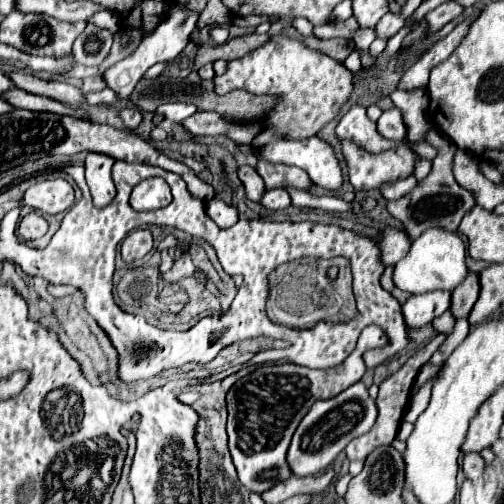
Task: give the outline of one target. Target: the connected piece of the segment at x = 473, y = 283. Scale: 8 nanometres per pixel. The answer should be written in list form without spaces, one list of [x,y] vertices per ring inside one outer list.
[[[474,272],[468,274],[468,278],[452,292],[452,306],[450,312],[452,316],[458,318],[466,318],[470,314],[470,310],[474,308],[476,300],[478,300],[478,292],[480,292],[480,284],[478,284],[478,276]]]

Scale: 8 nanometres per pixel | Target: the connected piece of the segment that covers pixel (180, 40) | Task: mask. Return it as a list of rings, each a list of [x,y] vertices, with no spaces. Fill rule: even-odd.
[[[182,2],[176,4],[174,10],[170,12],[168,20],[164,20],[150,36],[146,36],[144,42],[140,42],[140,46],[136,48],[136,52],[128,54],[124,60],[120,60],[118,64],[114,64],[112,68],[106,70],[104,80],[108,82],[108,86],[110,86],[112,90],[118,92],[120,100],[128,98],[128,94],[136,88],[138,80],[144,76],[144,72],[146,72],[152,64],[172,60],[172,58],[176,58],[176,56],[186,48],[186,44],[188,44],[188,40],[190,40],[190,32],[194,30],[194,26],[196,26],[196,22],[198,22],[198,16],[200,16],[200,14],[198,14],[196,10],[190,10],[188,4],[182,4]]]

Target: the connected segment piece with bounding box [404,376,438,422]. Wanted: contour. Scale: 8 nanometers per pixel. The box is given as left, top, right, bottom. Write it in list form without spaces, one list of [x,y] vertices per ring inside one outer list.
[[[438,376],[430,378],[430,380],[424,382],[424,384],[418,388],[418,392],[412,396],[412,400],[410,400],[408,408],[406,408],[406,414],[404,414],[404,420],[406,420],[406,422],[416,422],[416,418],[426,410],[428,402],[430,402],[430,392],[432,392],[432,386],[434,386],[436,380],[438,380]]]

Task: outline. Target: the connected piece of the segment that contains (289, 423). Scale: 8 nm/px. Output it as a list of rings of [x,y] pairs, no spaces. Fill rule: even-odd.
[[[368,326],[362,330],[354,352],[334,368],[312,370],[298,364],[260,366],[232,386],[226,396],[230,452],[238,470],[238,478],[250,492],[262,494],[280,480],[292,478],[286,452],[302,416],[310,410],[314,400],[328,400],[332,396],[338,396],[348,386],[356,384],[364,376],[362,354],[372,348],[382,348],[387,342],[384,330],[380,330],[378,326]]]

